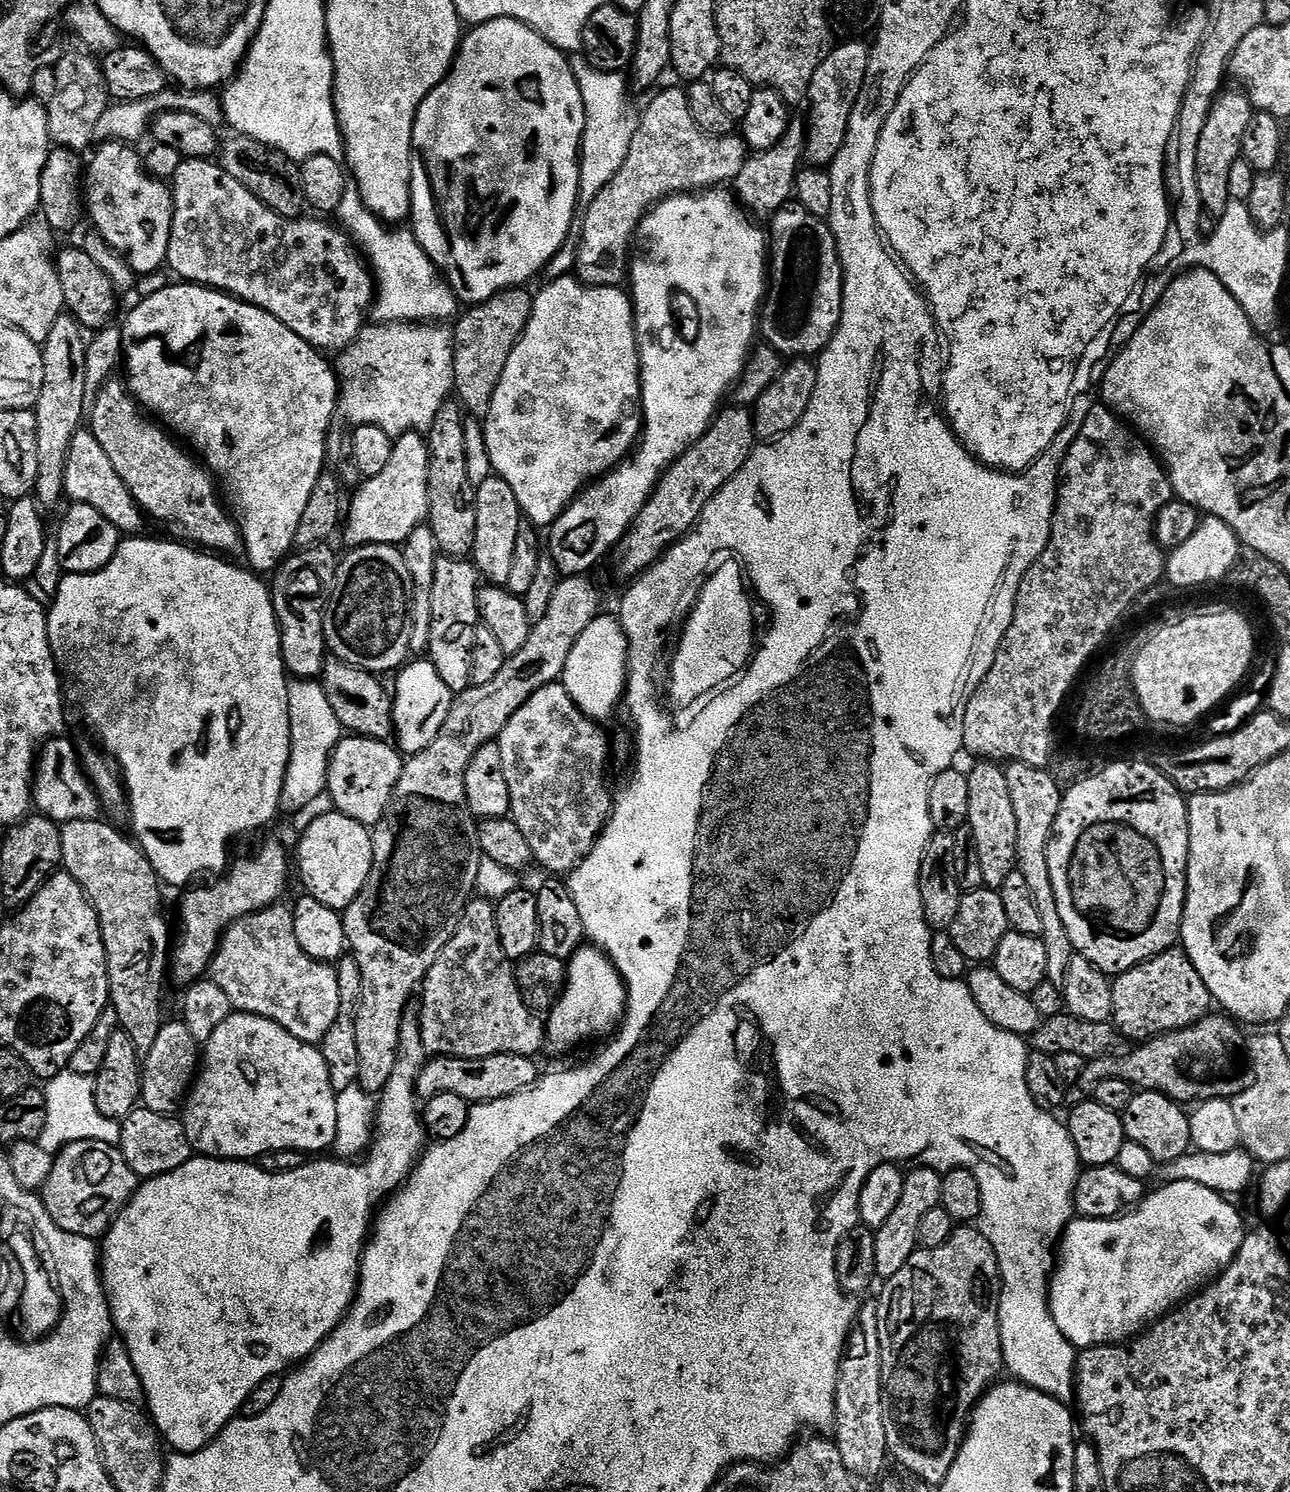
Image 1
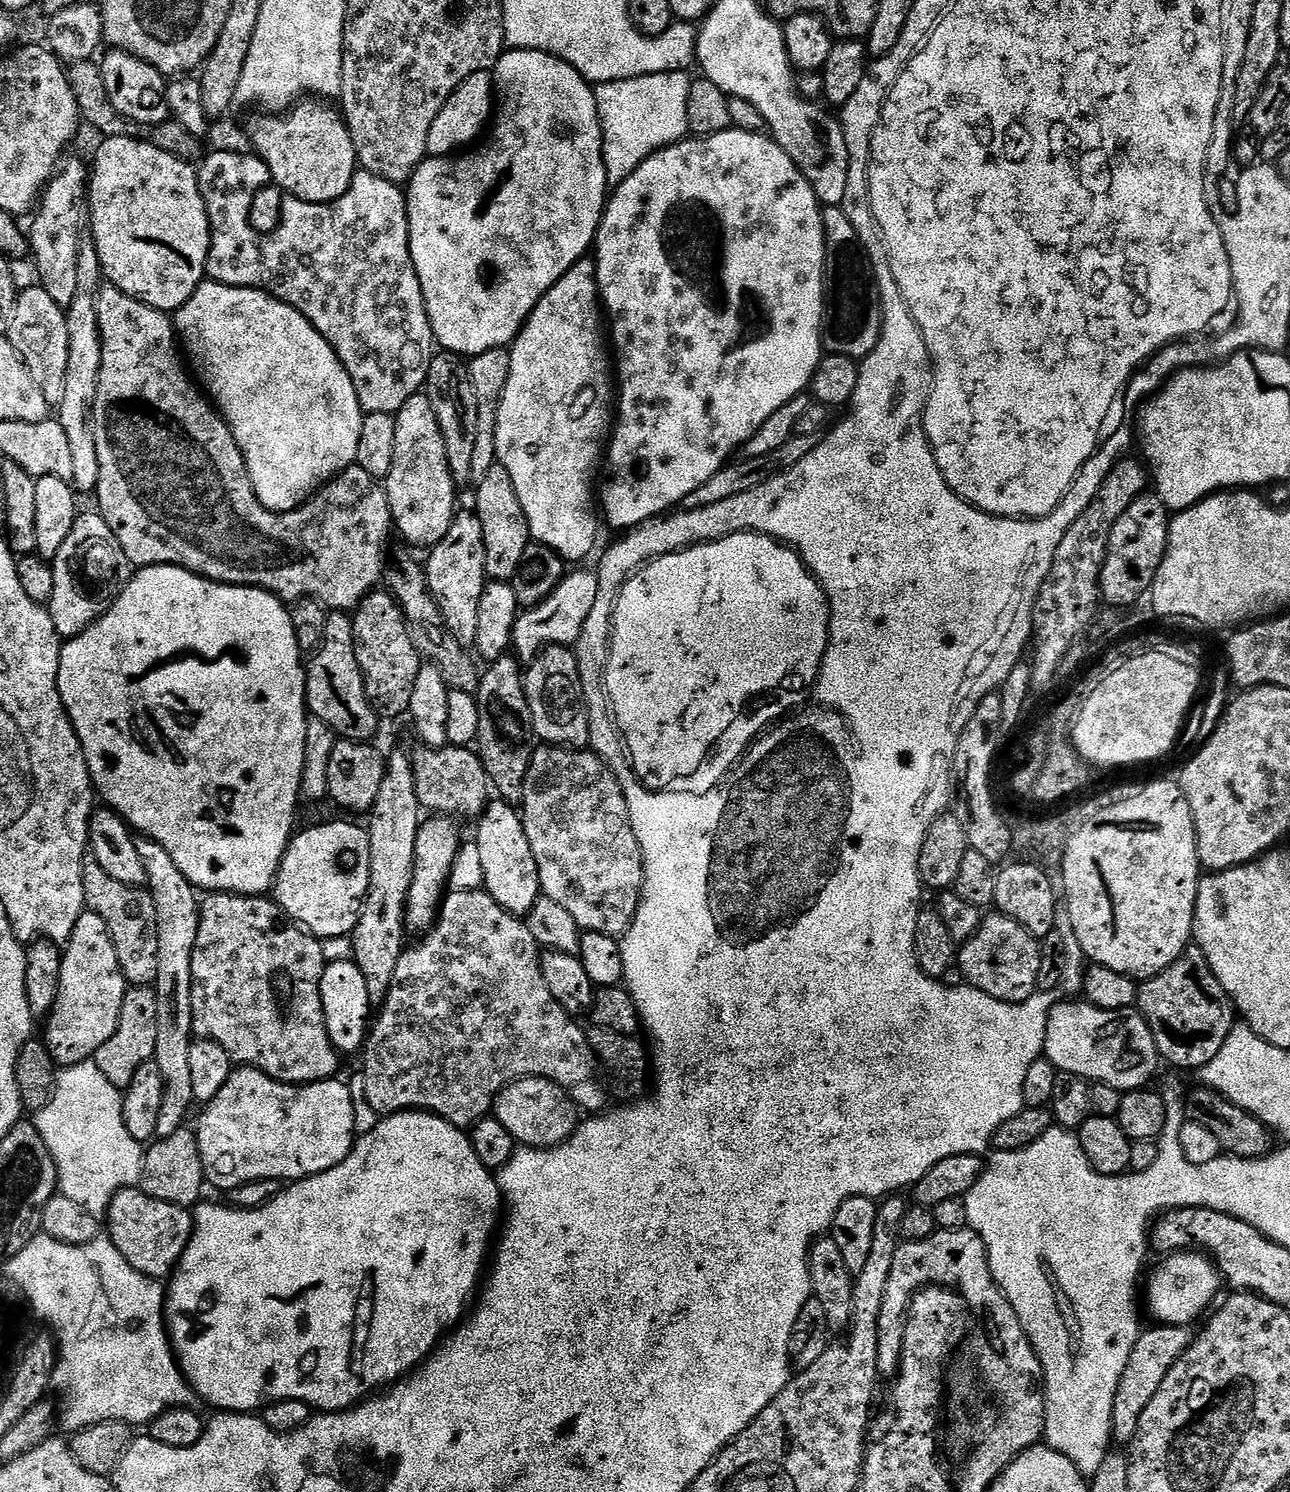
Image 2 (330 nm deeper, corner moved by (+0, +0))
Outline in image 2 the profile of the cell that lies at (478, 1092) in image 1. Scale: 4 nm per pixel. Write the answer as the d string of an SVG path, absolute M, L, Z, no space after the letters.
M524 1076L505 1086L497 1094L496 1101L492 1104L491 1115L495 1116L498 1122L502 1122L502 1126L506 1126L506 1130L510 1130L512 1139L516 1141L517 1145L526 1148L556 1148L564 1140L570 1139L572 1133L576 1131L578 1123L578 1109L568 1093L554 1082L533 1076Z

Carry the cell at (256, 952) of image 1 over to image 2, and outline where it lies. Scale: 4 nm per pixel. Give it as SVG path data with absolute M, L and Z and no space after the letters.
M218 892L203 897L200 906L198 932L192 950L192 1031L201 1040L212 1040L222 1046L228 1057L237 1065L248 1070L264 1072L270 1080L281 1080L286 1086L313 1084L319 1080L330 1080L340 1068L341 1053L336 1051L324 1026L324 1011L320 997L320 979L324 973L324 945L317 937L306 934L299 926L279 924L282 913L275 903L268 898L251 896L233 896L230 892Z

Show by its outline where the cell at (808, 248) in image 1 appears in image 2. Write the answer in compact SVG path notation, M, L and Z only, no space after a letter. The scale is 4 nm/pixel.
M839 204L821 207L822 230L826 238L824 263L824 321L820 327L820 342L825 353L848 356L857 362L878 346L884 315L880 305L880 291L872 275L872 264L860 244L850 218Z

